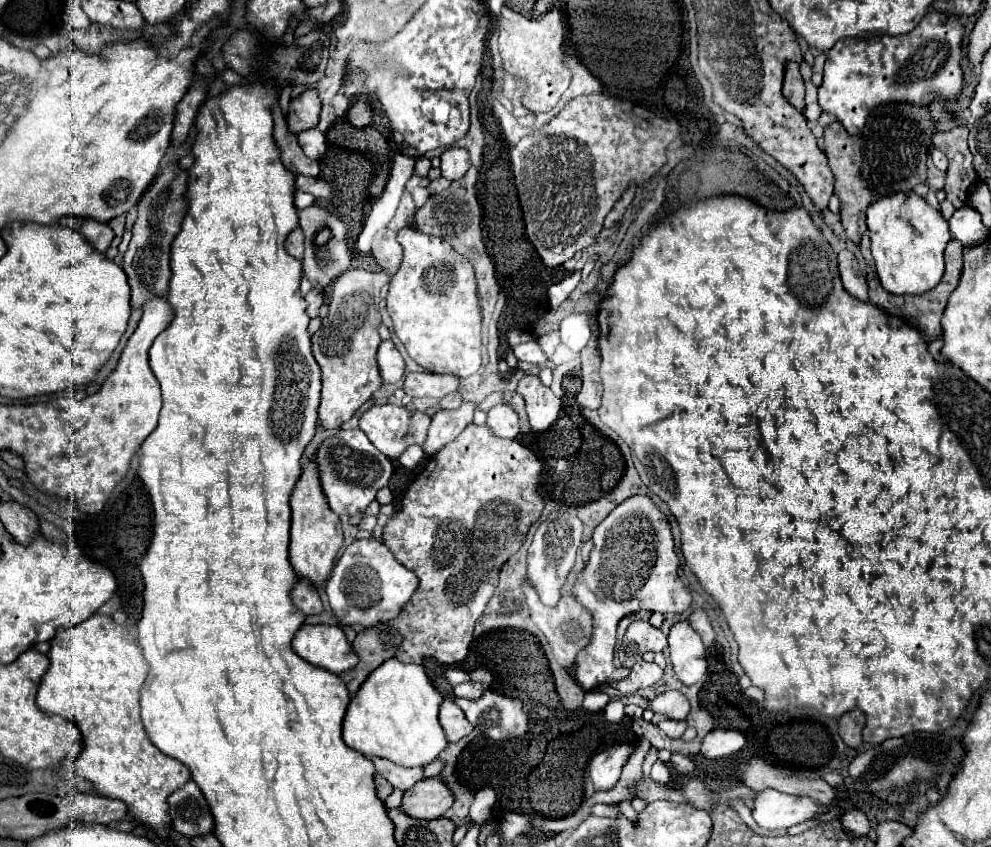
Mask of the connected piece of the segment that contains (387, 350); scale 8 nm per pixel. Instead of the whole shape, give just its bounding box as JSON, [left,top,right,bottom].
[377,339,404,383]

